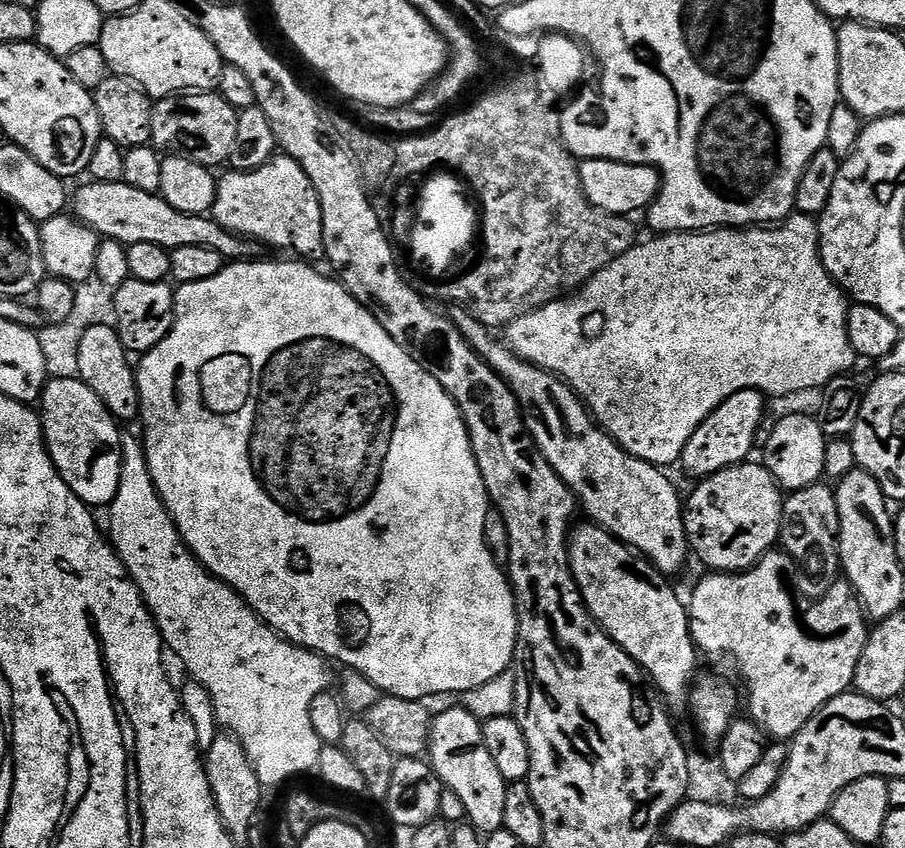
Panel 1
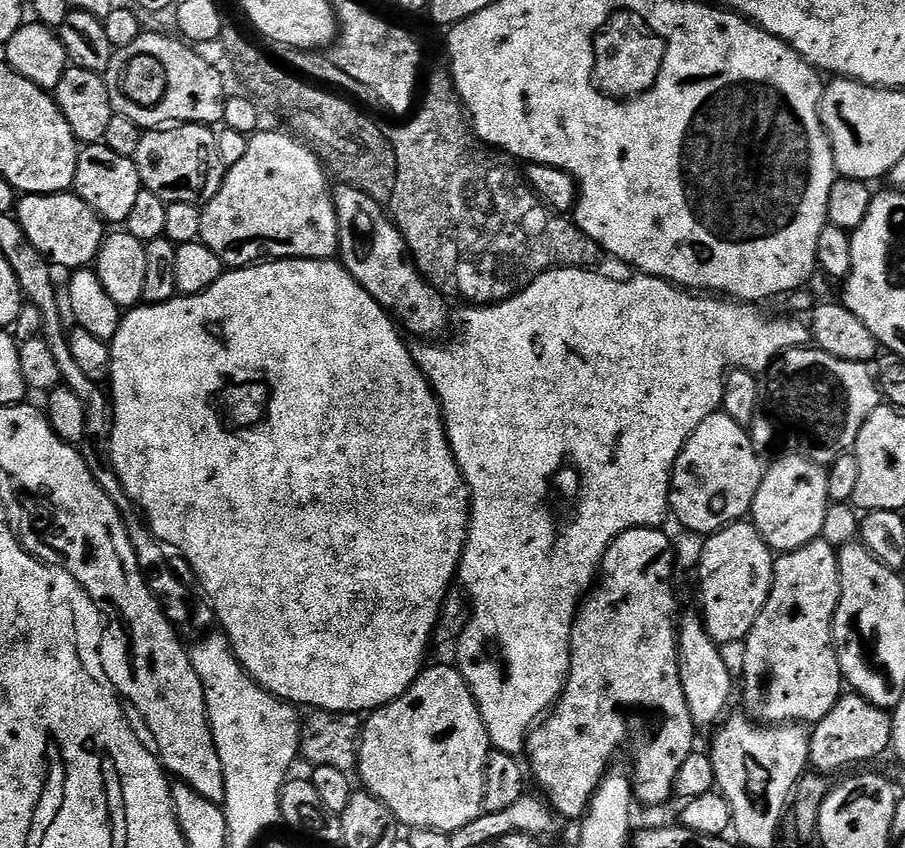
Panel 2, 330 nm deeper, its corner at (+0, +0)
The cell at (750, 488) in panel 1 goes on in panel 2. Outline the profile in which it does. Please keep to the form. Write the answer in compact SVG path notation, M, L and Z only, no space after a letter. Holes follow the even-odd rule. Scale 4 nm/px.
M751 522L728 524L722 530L711 533L705 540L708 541L700 552L700 604L704 607L704 628L710 638L721 646L736 643L739 645L747 640L758 614L762 614L762 606L766 606L770 598L774 553L756 529L756 525Z

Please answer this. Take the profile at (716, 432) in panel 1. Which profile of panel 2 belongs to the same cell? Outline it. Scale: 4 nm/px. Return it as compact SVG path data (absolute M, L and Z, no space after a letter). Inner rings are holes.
M718 410L694 430L674 466L672 492L668 495L671 515L680 519L682 527L703 534L743 521L751 513L765 471L749 429Z

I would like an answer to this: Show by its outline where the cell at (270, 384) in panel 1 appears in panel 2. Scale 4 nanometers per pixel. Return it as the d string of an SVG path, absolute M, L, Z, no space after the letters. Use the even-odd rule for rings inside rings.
M269 259L267 262L257 262L247 268L225 271L224 275L218 278L218 282L214 282L214 286L210 286L197 296L177 295L176 299L167 300L161 304L141 303L125 311L116 331L116 337L110 341L112 350L112 365L108 371L110 385L112 384L112 392L110 388L110 445L112 444L112 464L116 467L116 476L120 479L125 494L144 511L144 516L148 519L153 534L162 543L177 548L184 555L185 562L192 567L193 574L200 579L199 587L210 601L218 624L224 627L221 629L228 637L233 652L240 659L240 665L267 692L293 706L305 704L308 710L321 712L371 714L383 704L389 704L392 700L399 698L420 677L425 667L424 655L427 654L428 646L430 647L430 641L433 639L440 608L458 576L464 544L468 540L470 493L464 482L464 476L456 464L452 448L448 444L448 431L444 429L444 418L440 415L440 403L432 393L432 388L422 374L422 370L417 366L416 359L412 356L412 348L404 345L403 338L405 339L401 329L394 323L393 317L344 269L343 264L335 259Z

